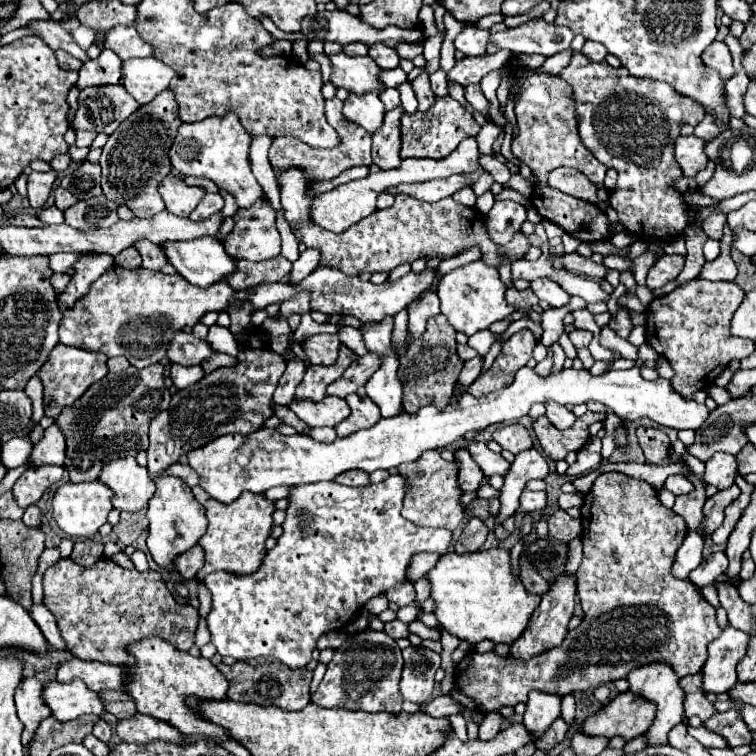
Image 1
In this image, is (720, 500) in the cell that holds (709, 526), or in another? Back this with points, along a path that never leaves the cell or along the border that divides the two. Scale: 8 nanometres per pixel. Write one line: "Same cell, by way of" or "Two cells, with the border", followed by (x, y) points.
Same cell, by way of (714, 513)

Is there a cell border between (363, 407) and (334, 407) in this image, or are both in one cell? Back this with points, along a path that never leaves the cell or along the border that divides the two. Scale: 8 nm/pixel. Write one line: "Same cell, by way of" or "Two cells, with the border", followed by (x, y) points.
Two cells, with the border (335, 427), (340, 422), (342, 422), (342, 420), (345, 420), (350, 415), (350, 407), (348, 406), (348, 403), (346, 402), (345, 398)

